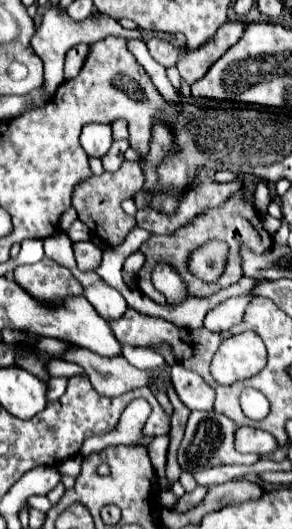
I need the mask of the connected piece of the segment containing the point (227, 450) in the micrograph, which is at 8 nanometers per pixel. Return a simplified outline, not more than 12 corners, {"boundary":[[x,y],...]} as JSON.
{"boundary":[[191,412],[177,450],[183,470],[255,464],[235,450],[235,422]]}

